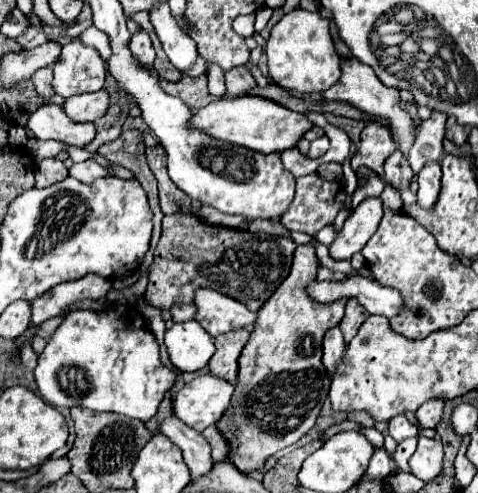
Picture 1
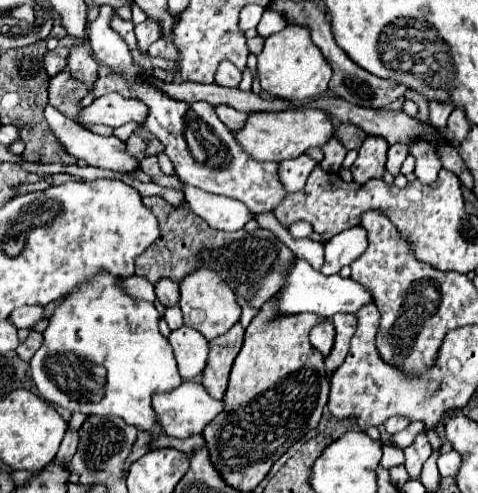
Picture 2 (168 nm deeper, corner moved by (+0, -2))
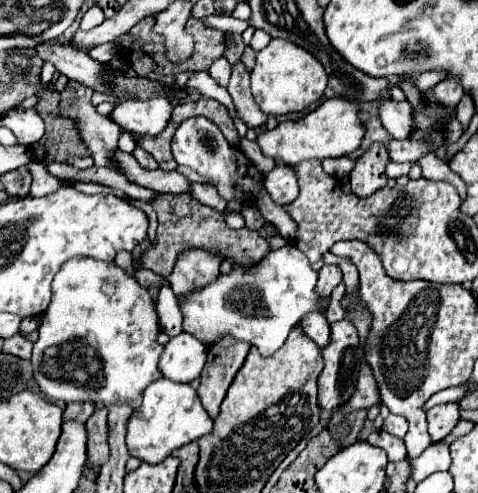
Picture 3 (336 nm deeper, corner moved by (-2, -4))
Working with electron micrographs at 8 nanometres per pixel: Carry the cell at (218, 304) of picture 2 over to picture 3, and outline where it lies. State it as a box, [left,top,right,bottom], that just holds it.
[168,249,220,299]

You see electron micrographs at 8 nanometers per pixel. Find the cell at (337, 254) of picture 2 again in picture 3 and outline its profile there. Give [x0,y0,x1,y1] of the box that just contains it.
[316,265,342,297]

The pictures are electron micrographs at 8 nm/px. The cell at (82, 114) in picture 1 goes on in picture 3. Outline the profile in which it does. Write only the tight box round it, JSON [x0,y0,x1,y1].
[108,99,172,135]

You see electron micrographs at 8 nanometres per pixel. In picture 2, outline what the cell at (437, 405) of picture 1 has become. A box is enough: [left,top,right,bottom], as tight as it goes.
[390,421,424,449]

